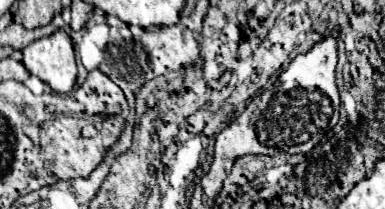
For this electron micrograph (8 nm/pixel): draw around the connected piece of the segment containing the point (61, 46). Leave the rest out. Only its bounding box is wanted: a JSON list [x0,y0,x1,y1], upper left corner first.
[22,31,76,95]

